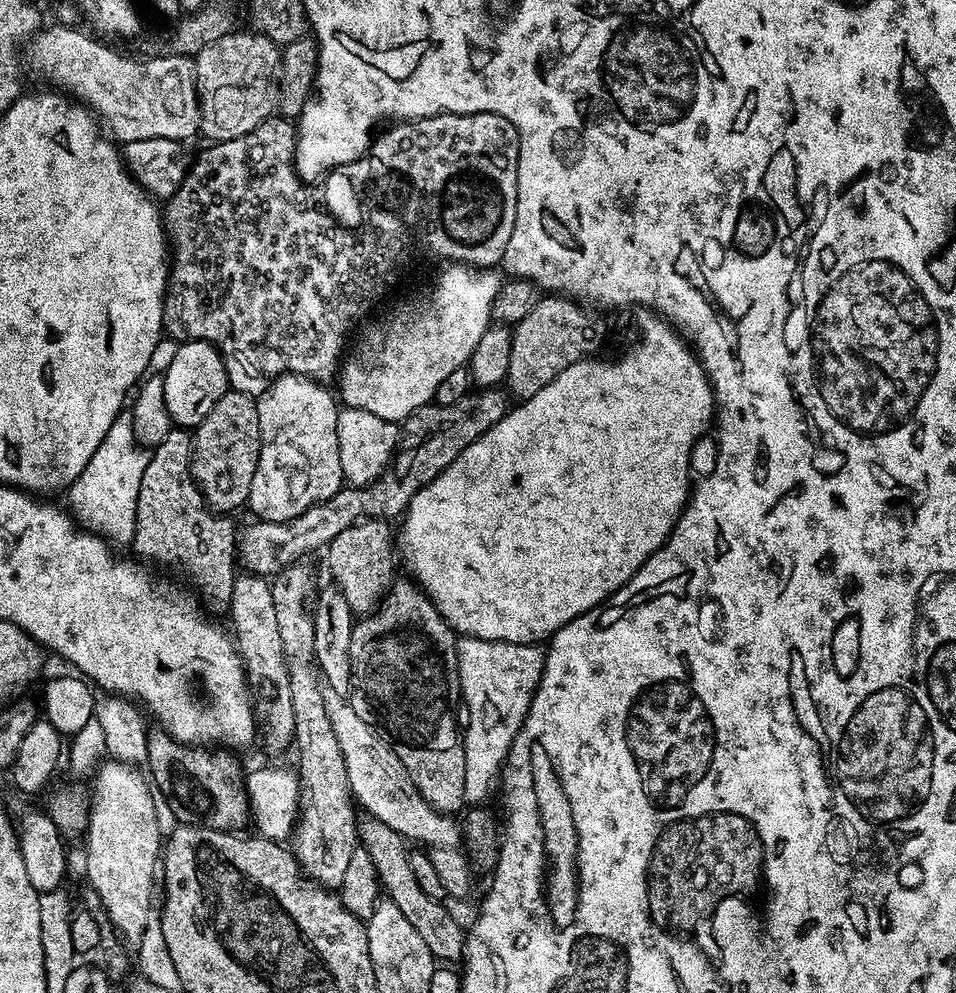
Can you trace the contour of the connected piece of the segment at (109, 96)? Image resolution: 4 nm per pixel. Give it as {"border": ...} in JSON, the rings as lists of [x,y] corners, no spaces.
{"border":[[[56,22],[53,28],[41,27],[30,40],[32,64],[38,75],[61,84],[56,86],[87,105],[97,117],[103,120],[104,116],[108,123],[107,131],[113,141],[121,145],[138,142],[142,138],[170,138],[188,142],[192,135],[200,132],[200,99],[196,93],[193,57],[159,54],[160,56],[152,56],[149,60],[135,60],[132,56],[115,52],[110,45],[103,44],[108,43],[103,39],[95,35],[87,36],[72,27],[76,26],[69,26],[64,22]]]}

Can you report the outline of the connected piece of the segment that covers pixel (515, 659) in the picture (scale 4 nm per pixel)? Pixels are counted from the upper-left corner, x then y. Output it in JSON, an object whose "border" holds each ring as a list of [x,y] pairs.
{"border":[[[468,636],[456,641],[458,674],[462,704],[468,707],[468,724],[463,729],[466,760],[465,798],[469,805],[476,806],[488,796],[492,783],[501,775],[504,759],[528,713],[530,702],[536,693],[540,675],[544,673],[543,647],[535,644],[511,644],[510,642],[477,642]]]}

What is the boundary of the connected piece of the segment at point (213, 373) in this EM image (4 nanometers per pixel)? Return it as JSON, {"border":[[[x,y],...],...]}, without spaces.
{"border":[[[185,340],[175,345],[176,353],[168,364],[168,372],[163,373],[166,392],[166,410],[173,425],[195,429],[197,424],[214,410],[214,402],[229,391],[225,358],[210,342],[205,340]]]}

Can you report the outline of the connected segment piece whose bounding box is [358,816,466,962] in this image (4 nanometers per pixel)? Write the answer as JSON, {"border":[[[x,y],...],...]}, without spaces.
{"border":[[[372,816],[367,819],[359,823],[358,838],[361,847],[367,850],[371,861],[374,862],[375,872],[379,876],[383,891],[398,906],[402,914],[405,914],[418,934],[422,935],[422,940],[429,946],[430,952],[436,959],[442,962],[459,961],[464,953],[465,929],[463,926],[461,928],[459,922],[450,914],[445,903],[424,894],[421,886],[415,881],[414,870],[410,867],[410,848],[404,837]]]}

